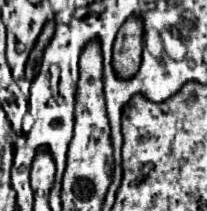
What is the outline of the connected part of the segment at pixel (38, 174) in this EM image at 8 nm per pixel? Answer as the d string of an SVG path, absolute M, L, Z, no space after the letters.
M40 150L40 154L36 156L32 164L32 172L30 172L32 190L40 194L50 194L54 186L54 174L56 174L56 166L52 162L52 156L48 154L48 150Z

